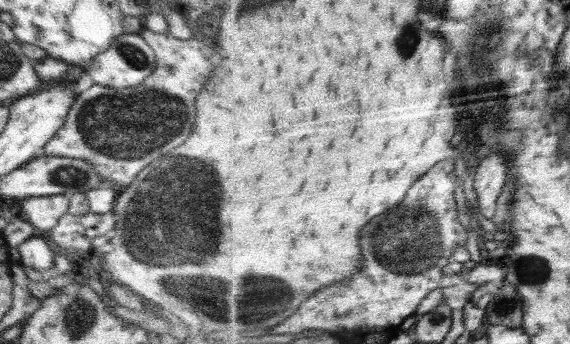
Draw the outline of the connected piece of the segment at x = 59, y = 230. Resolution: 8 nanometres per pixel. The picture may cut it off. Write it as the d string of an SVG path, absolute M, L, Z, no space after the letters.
M89 211L78 216L66 212L59 218L58 224L44 235L56 251L64 252L70 248L88 256L92 254L92 240L109 234L114 224L116 216L112 211L106 214Z

